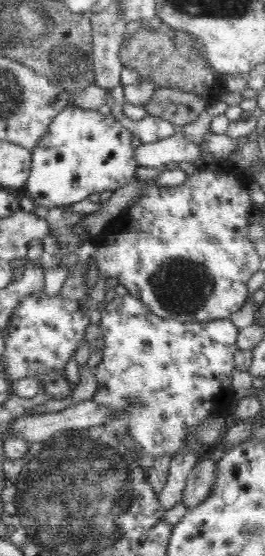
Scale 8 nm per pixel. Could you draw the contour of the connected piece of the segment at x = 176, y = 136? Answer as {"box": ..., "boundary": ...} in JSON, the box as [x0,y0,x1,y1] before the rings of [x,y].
{"box":[135,130,204,167],"boundary":[[[178,130],[171,137],[155,143],[141,143],[135,149],[135,160],[137,165],[145,167],[158,167],[183,161],[194,163],[204,152],[199,144],[188,141],[181,130]]]}

